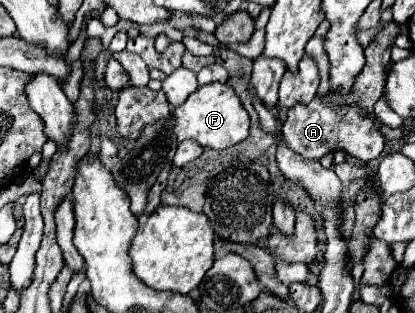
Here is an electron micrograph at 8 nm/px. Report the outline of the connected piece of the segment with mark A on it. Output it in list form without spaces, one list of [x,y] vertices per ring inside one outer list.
[[[316,96],[310,106],[294,106],[294,110],[288,110],[288,118],[282,126],[282,136],[294,152],[310,160],[320,160],[334,148],[342,148],[360,160],[370,162],[378,158],[384,148],[382,134],[376,130],[370,118],[362,116],[360,108],[348,104],[324,104],[320,96]]]

